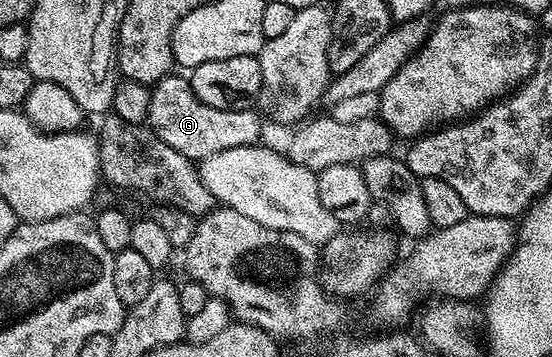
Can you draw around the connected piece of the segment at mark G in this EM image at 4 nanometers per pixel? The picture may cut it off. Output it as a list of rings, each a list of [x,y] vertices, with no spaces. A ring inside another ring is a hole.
[[[185,76],[160,78],[151,89],[147,125],[157,134],[158,143],[185,158],[204,160],[227,148],[252,146],[260,139],[257,138],[261,134],[260,121],[262,122],[262,119],[258,111],[253,108],[228,110],[203,104],[203,100],[195,96],[195,92],[189,86],[188,77]]]

